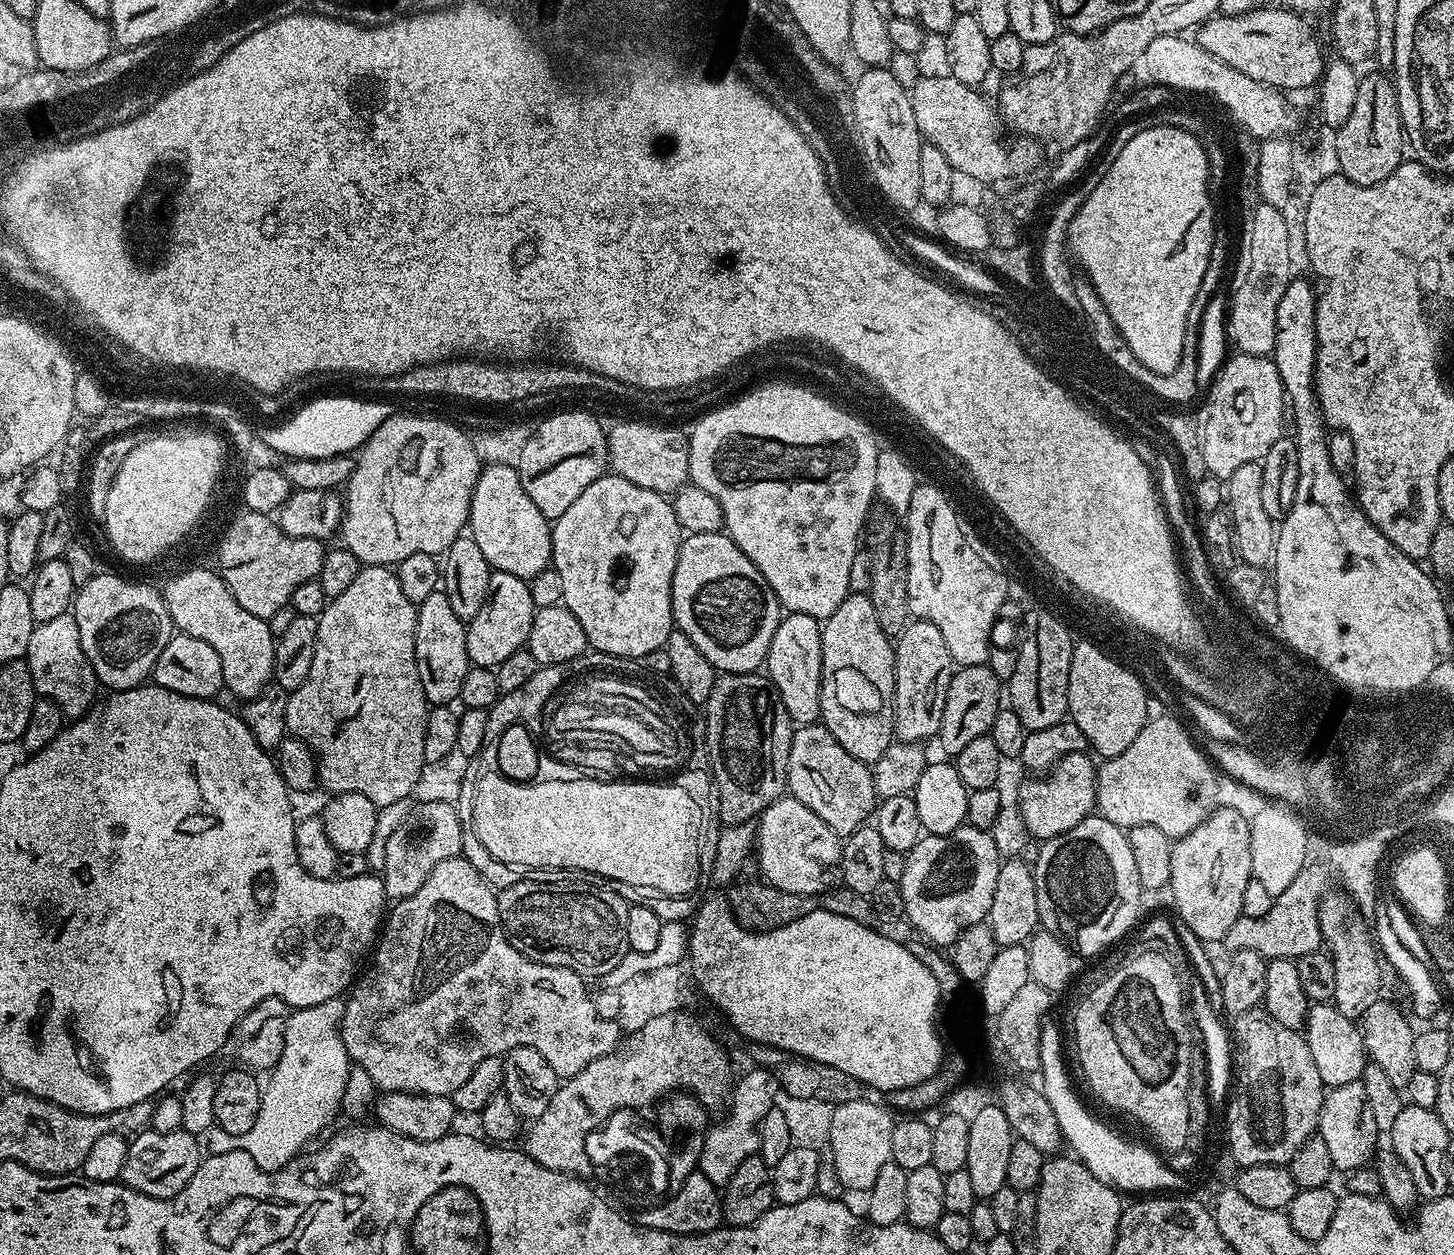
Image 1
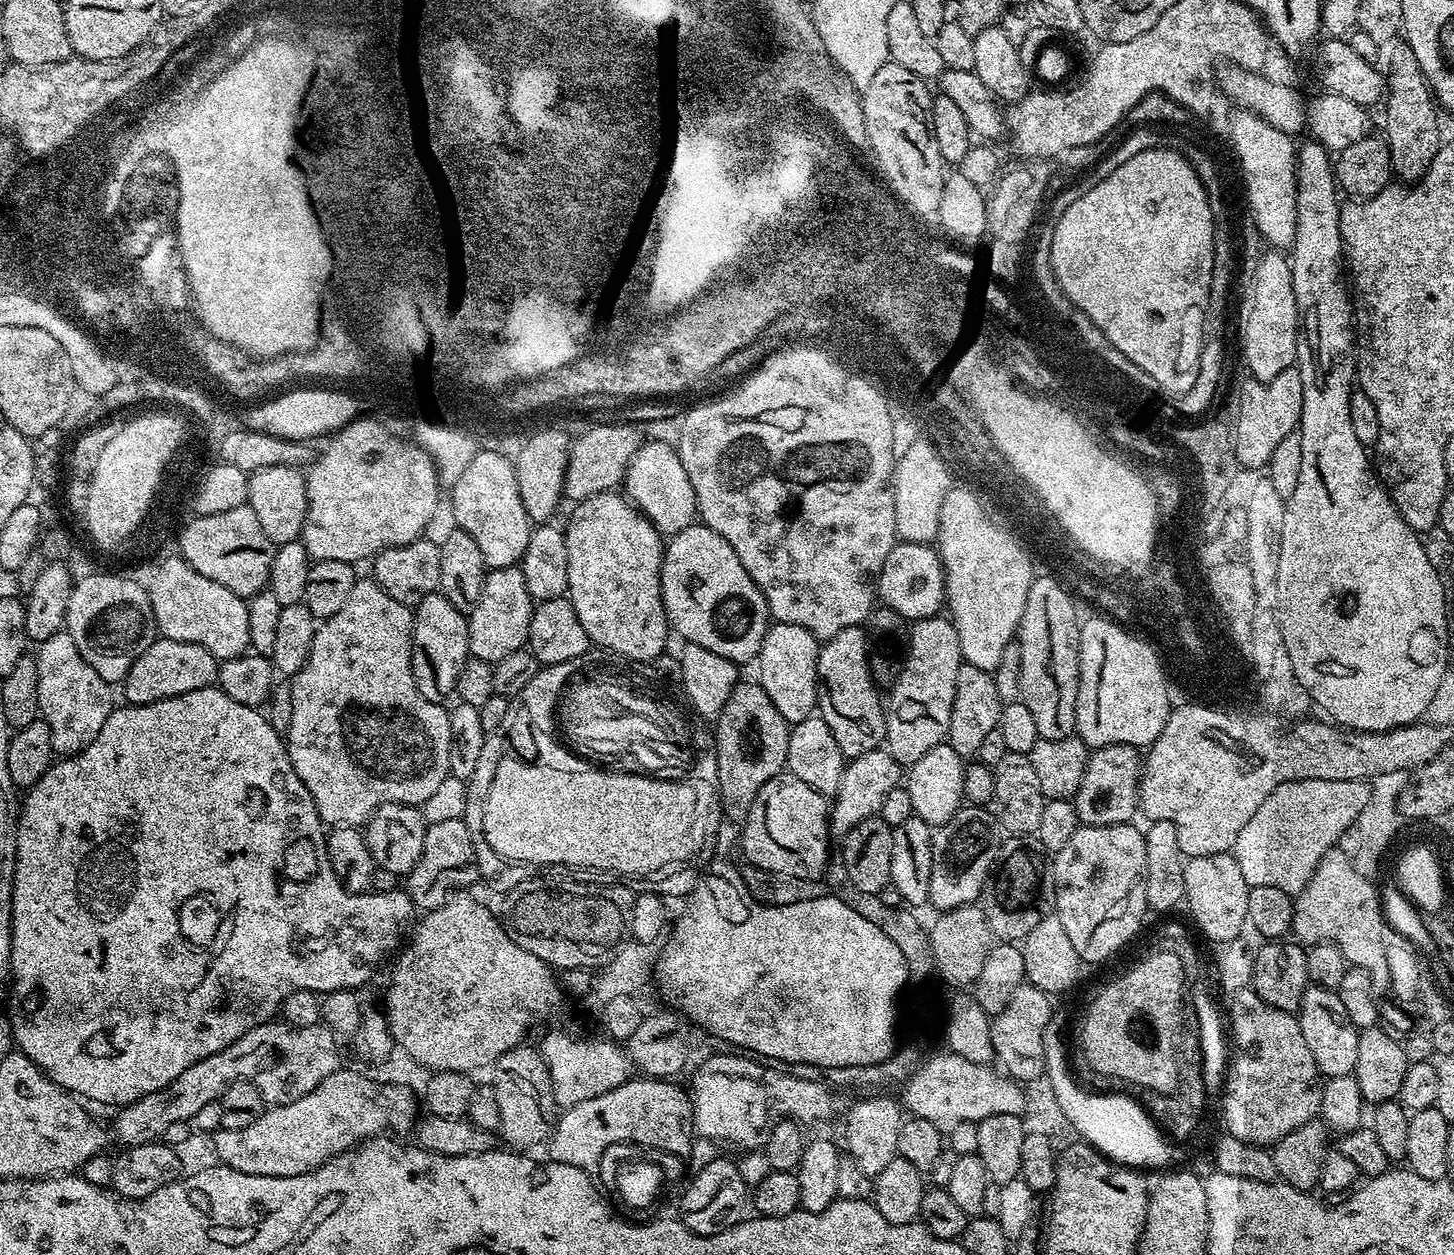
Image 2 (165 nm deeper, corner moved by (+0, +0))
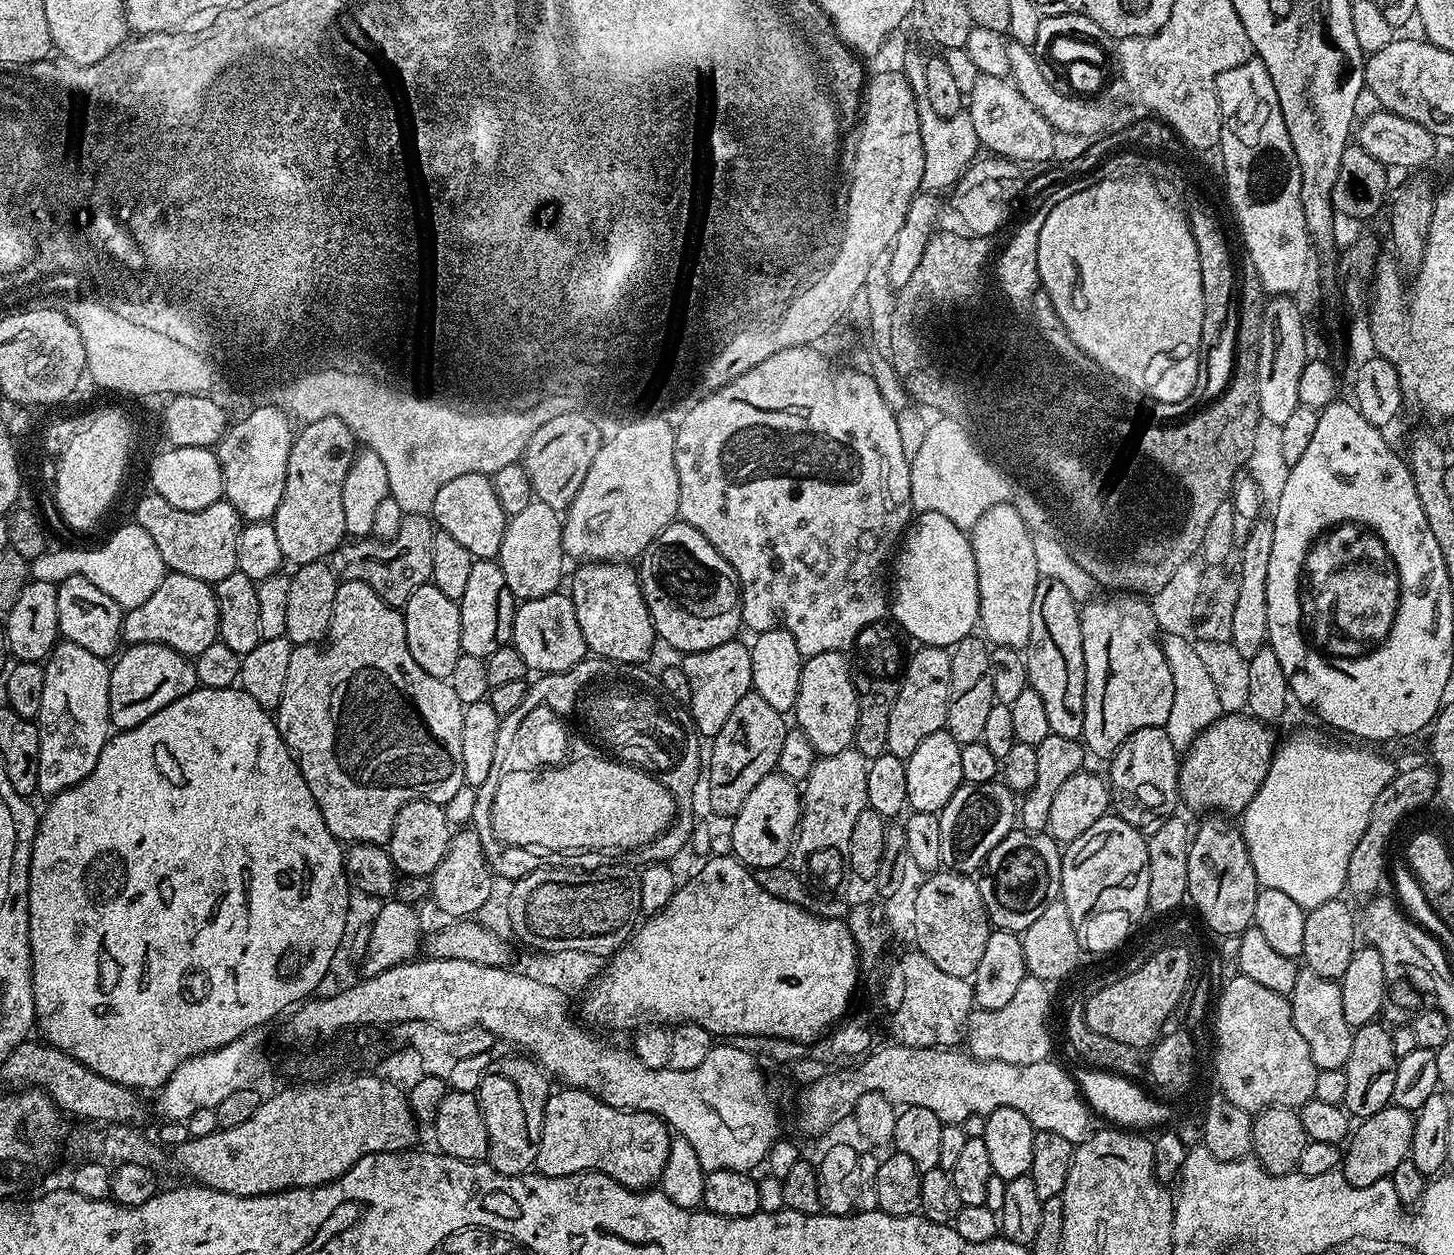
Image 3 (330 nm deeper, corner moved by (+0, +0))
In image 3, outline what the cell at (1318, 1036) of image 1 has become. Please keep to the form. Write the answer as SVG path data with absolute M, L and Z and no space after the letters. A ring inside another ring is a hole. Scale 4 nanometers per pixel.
M1305 967L1294 982L1290 1003L1294 1026L1298 1026L1298 1034L1306 1038L1306 1046L1310 1046L1310 1058L1314 1058L1317 1069L1343 1068L1346 1058L1350 1058L1354 1030L1346 1022L1346 1014L1342 1014L1342 990L1339 983L1322 978L1322 974L1314 974L1314 970Z

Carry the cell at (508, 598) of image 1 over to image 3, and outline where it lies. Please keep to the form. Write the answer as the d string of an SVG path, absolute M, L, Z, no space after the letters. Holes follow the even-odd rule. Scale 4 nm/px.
M473 559L466 594L462 594L458 603L462 622L461 652L474 654L474 658L487 658L511 641L518 601L510 594L510 586L506 586L506 578L496 560Z

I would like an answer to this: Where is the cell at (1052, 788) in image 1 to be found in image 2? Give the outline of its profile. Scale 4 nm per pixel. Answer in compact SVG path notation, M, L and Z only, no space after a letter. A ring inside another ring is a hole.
M1111 744L1097 748L1089 755L1086 774L1074 797L1076 816L1081 825L1110 826L1126 824L1138 812L1138 777L1142 771L1141 749L1132 748L1129 744Z

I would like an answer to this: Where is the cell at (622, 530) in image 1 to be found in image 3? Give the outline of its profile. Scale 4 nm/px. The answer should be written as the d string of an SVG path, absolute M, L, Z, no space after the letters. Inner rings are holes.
M584 562L579 565L580 568L572 576L572 589L570 589L570 595L574 602L574 614L578 614L578 626L582 626L582 638L586 638L586 646L589 653L593 657L600 657L604 660L617 660L620 664L638 664L643 665L644 659L652 652L652 647L658 644L658 637L656 634L656 627L652 624L650 618L650 610L646 606L644 601L644 595L640 589L640 577L635 567L629 566L624 562Z

